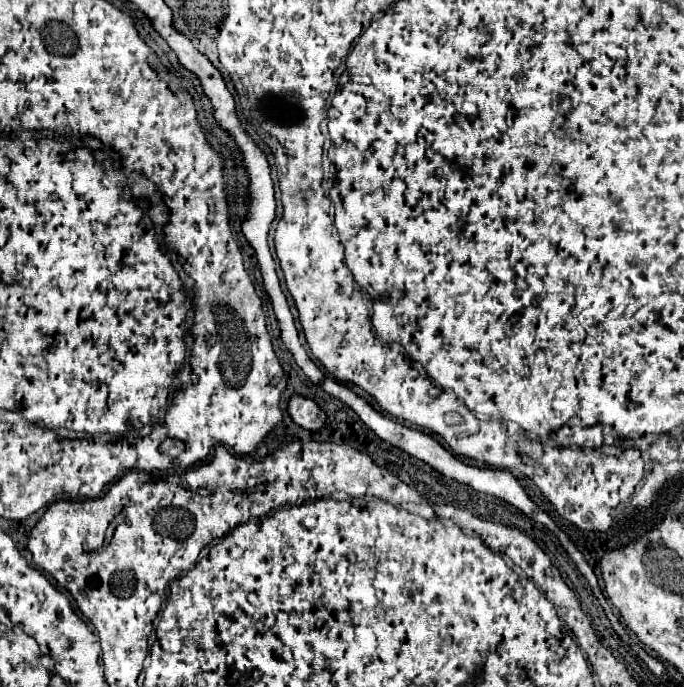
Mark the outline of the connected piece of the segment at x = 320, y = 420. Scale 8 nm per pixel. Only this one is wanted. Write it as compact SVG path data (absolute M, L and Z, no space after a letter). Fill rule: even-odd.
M291 397L289 415L299 427L307 431L319 431L327 425L327 415L319 409L315 401L305 397Z

